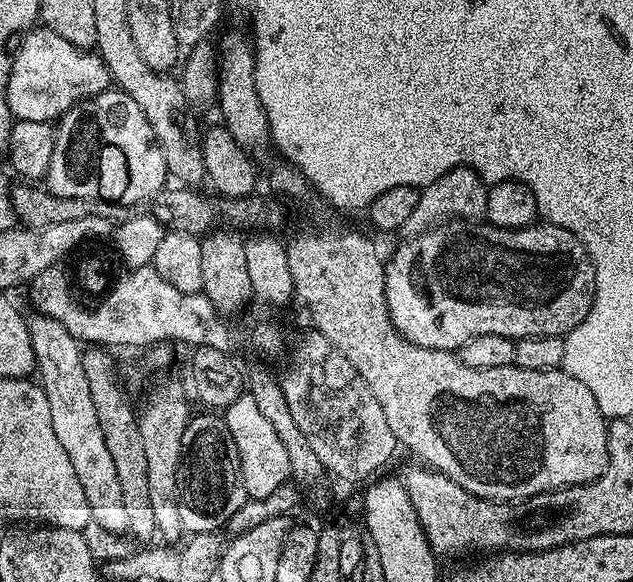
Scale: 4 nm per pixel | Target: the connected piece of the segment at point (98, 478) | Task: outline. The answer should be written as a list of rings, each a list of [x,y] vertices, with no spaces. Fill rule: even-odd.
[[[34,315],[34,318],[29,318],[28,324],[36,377],[44,395],[48,395],[48,408],[52,410],[52,431],[56,431],[56,439],[60,439],[60,447],[64,447],[68,459],[72,459],[76,479],[80,479],[80,487],[84,487],[90,520],[100,524],[106,531],[125,534],[128,518],[120,496],[120,478],[116,476],[112,455],[104,444],[100,419],[96,419],[96,403],[92,403],[92,390],[88,388],[88,379],[84,375],[83,346],[56,319]]]

